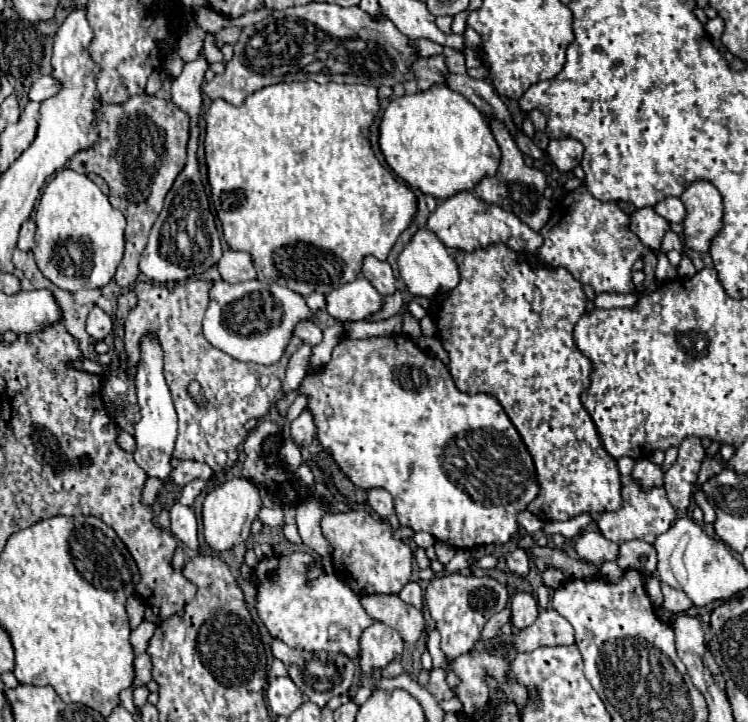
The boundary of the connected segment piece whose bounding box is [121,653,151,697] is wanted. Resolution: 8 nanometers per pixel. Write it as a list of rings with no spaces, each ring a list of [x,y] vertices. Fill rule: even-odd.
[[[147,653],[137,655],[133,667],[135,667],[135,679],[133,679],[133,683],[127,689],[121,691],[121,697],[131,697],[135,687],[141,687],[143,681],[149,681],[151,679],[151,659],[149,659]]]

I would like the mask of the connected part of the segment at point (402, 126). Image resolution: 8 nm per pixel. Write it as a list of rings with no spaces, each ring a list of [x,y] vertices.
[[[449,87],[393,99],[381,119],[379,145],[389,167],[405,183],[441,201],[461,191],[473,191],[481,179],[493,177],[501,163],[489,121]]]

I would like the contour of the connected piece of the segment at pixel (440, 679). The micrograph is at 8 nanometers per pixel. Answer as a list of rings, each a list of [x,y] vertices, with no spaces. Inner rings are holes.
[[[433,669],[431,671],[431,679],[429,679],[429,685],[427,685],[427,691],[437,699],[451,699],[453,697],[453,689],[447,685],[445,681],[447,677],[447,669]]]

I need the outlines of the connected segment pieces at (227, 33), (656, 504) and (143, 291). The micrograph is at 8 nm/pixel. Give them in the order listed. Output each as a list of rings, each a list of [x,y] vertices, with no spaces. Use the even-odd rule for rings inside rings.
[[[225,27],[225,29],[221,29],[219,33],[215,33],[215,37],[217,37],[217,45],[221,47],[223,43],[235,43],[237,41],[237,35],[239,35],[239,27]]]
[[[631,481],[621,489],[621,493],[623,493],[623,507],[613,513],[603,513],[597,519],[597,527],[603,533],[603,537],[613,543],[625,543],[631,539],[641,539],[641,541],[653,543],[657,539],[657,535],[665,533],[677,519],[677,511],[667,501],[663,487],[655,487],[651,491],[641,491],[641,487],[635,481]]]
[[[187,279],[175,285],[157,285],[157,283],[137,283],[137,307],[131,309],[125,321],[125,347],[129,353],[131,367],[137,367],[137,343],[145,331],[153,331],[157,339],[161,339],[161,347],[165,351],[165,379],[171,389],[171,397],[175,401],[175,409],[179,415],[179,435],[175,441],[173,457],[177,459],[193,459],[209,465],[215,473],[229,469],[237,461],[237,447],[245,441],[247,431],[245,423],[249,419],[263,419],[271,405],[285,397],[283,379],[287,361],[291,355],[303,345],[299,337],[293,337],[285,355],[279,363],[271,367],[257,367],[229,357],[227,353],[215,349],[201,331],[201,321],[209,305],[209,281]],[[259,375],[269,377],[269,385],[259,385]],[[189,381],[199,381],[203,387],[203,395],[209,403],[197,403],[187,395]],[[217,453],[225,453],[227,461],[217,463]]]

